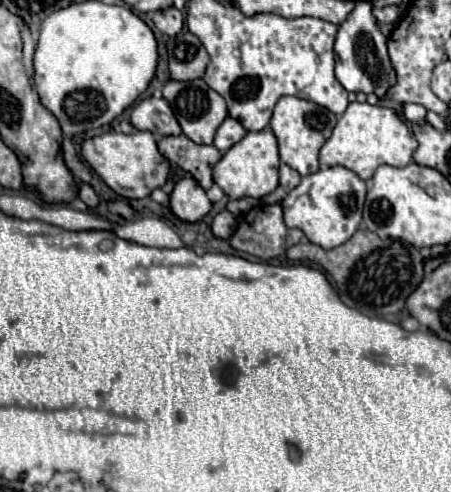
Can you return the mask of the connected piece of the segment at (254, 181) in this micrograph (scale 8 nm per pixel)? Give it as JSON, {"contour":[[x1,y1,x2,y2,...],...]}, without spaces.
{"contour":[[270,128,260,132,248,132,244,140,234,144,222,160,214,166,214,182,226,192,230,200,238,198,264,198,278,188,278,144]]}

